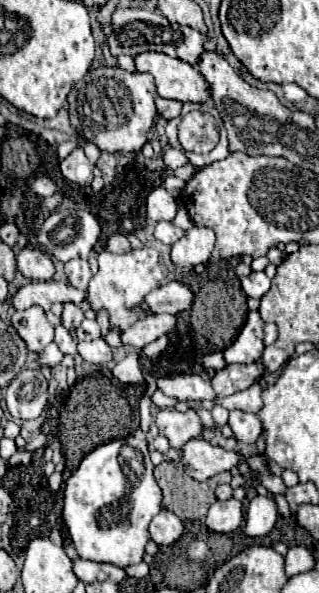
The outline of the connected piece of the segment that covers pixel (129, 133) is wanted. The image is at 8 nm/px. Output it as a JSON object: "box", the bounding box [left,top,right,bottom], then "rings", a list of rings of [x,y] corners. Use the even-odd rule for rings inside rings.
{"box":[67,67,155,153],"rings":[[[119,67],[91,69],[69,93],[67,105],[77,133],[109,153],[141,151],[155,123],[155,83],[149,73],[129,73]],[[135,103],[135,109],[133,109]]]}

